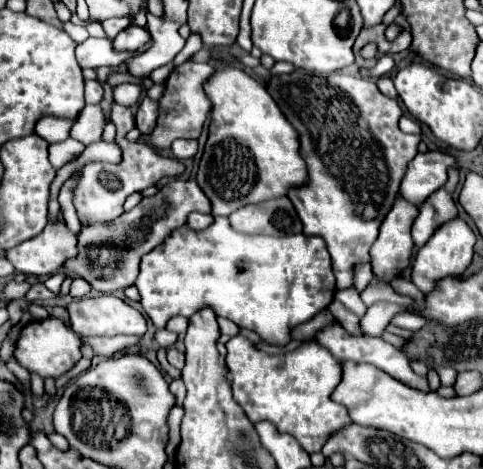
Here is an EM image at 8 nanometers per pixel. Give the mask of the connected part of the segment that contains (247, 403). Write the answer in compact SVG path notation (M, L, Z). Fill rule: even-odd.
M241 335L231 337L225 347L227 347L227 369L229 369L233 399L243 407L243 411L247 413L247 417L253 423L265 419L265 421L273 423L277 427L277 431L293 435L307 453L317 453L317 451L321 451L321 447L325 445L325 441L329 439L329 435L333 431L341 429L343 425L347 425L351 421L347 409L331 399L333 389L341 381L341 365L325 347L317 345L315 341L307 341L297 351L283 353L283 355L261 353L249 343L249 339L245 339Z

